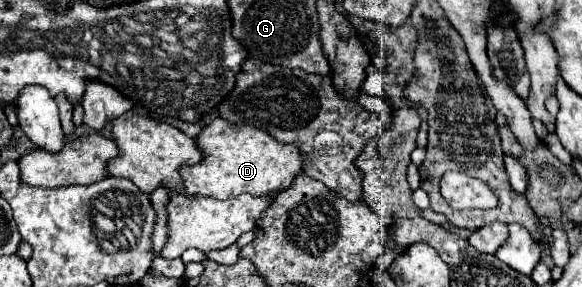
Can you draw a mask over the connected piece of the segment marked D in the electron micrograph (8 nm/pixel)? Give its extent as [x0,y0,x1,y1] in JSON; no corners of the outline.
[179,119,301,199]

